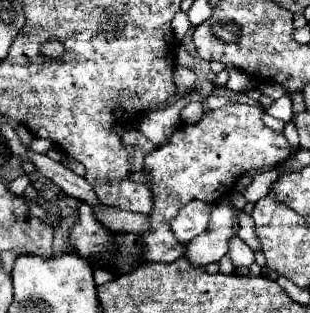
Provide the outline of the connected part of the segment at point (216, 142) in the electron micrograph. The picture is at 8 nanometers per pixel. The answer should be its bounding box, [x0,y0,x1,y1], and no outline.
[141,103,293,261]

